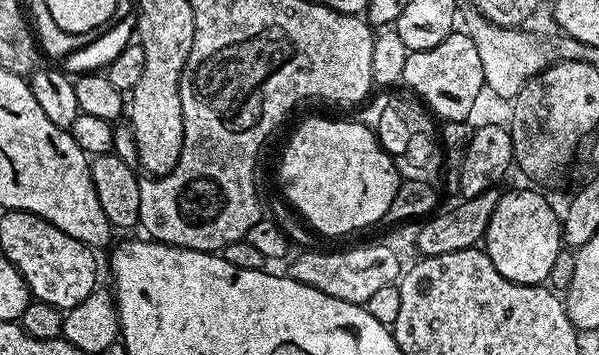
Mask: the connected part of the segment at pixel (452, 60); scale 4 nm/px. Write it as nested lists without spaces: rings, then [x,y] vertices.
[[[453,31],[429,50],[409,52],[402,81],[441,122],[468,121],[480,92],[483,94],[486,89],[478,47],[474,47],[474,39],[459,31]]]

